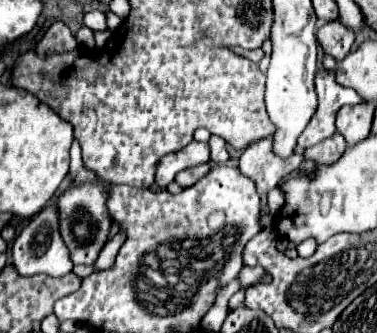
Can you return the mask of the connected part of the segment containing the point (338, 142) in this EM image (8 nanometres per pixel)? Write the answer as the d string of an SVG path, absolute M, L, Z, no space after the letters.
M336 132L334 136L330 136L328 140L324 140L322 144L308 148L304 152L304 158L320 162L320 164L334 164L334 162L340 160L340 156L344 154L344 150L346 150L346 140L342 138L342 134Z

